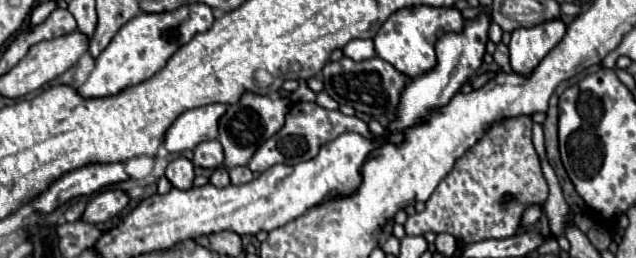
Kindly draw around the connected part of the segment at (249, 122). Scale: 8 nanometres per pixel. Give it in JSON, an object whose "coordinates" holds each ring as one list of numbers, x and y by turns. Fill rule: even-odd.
{"coordinates":[[253,92,243,94,239,98,239,102,227,106,225,114,219,118,219,136,217,136,217,140,221,142,221,146,225,150,227,166,247,164,251,160,251,156,255,154,255,150,283,128,285,116,289,114,289,110,291,110,289,98,271,100,269,96,261,96,261,94,253,94]]}

